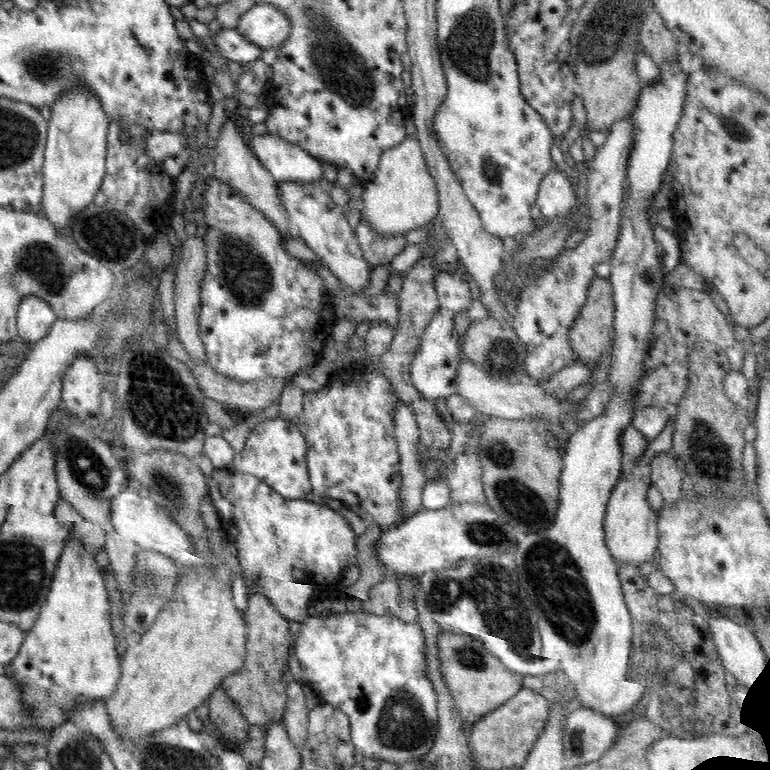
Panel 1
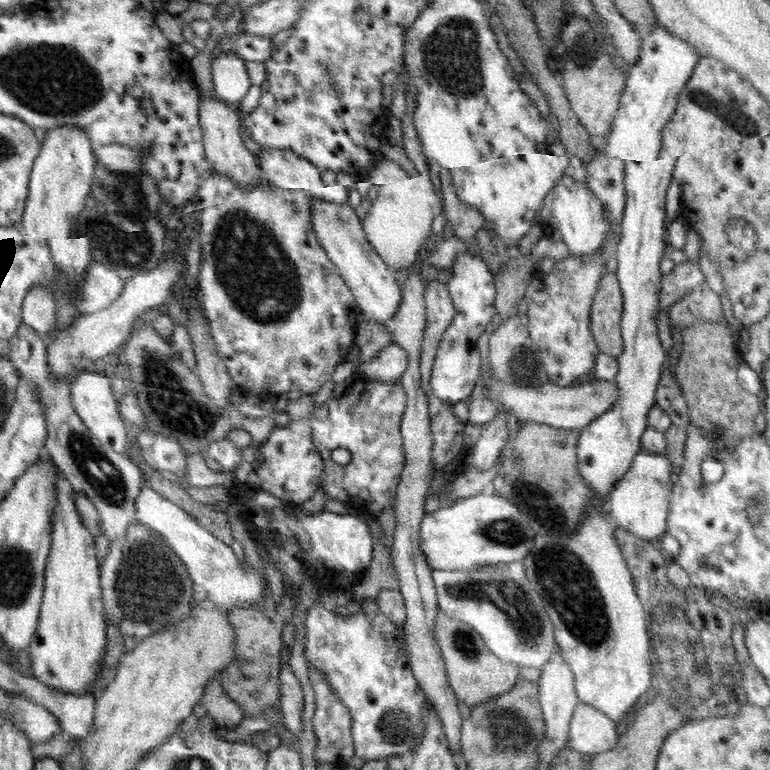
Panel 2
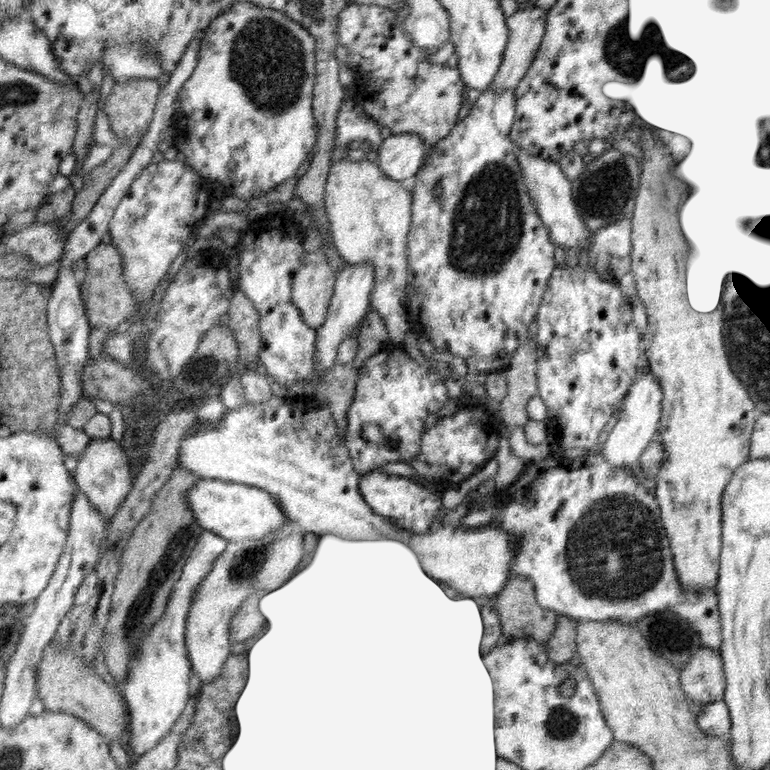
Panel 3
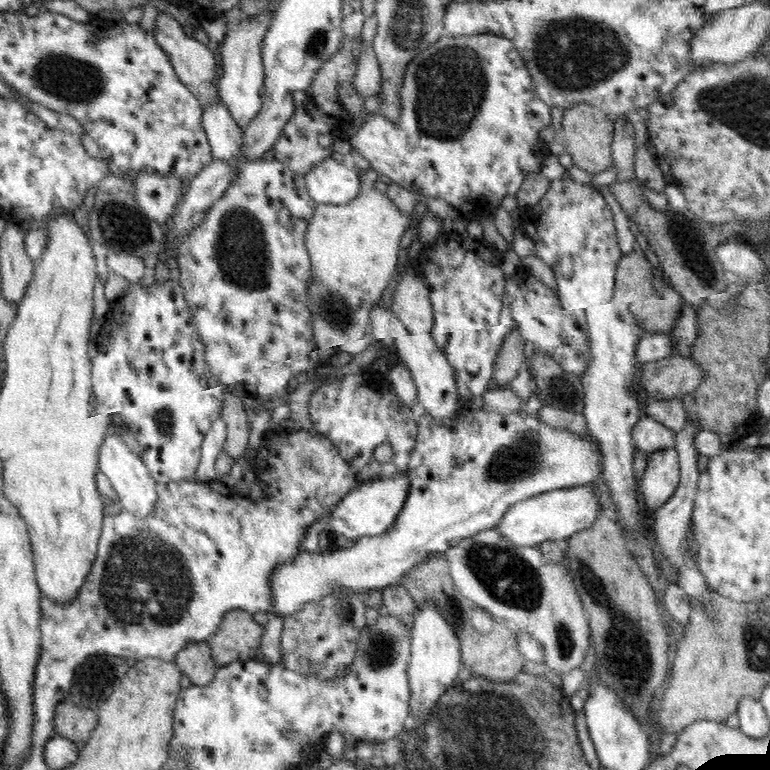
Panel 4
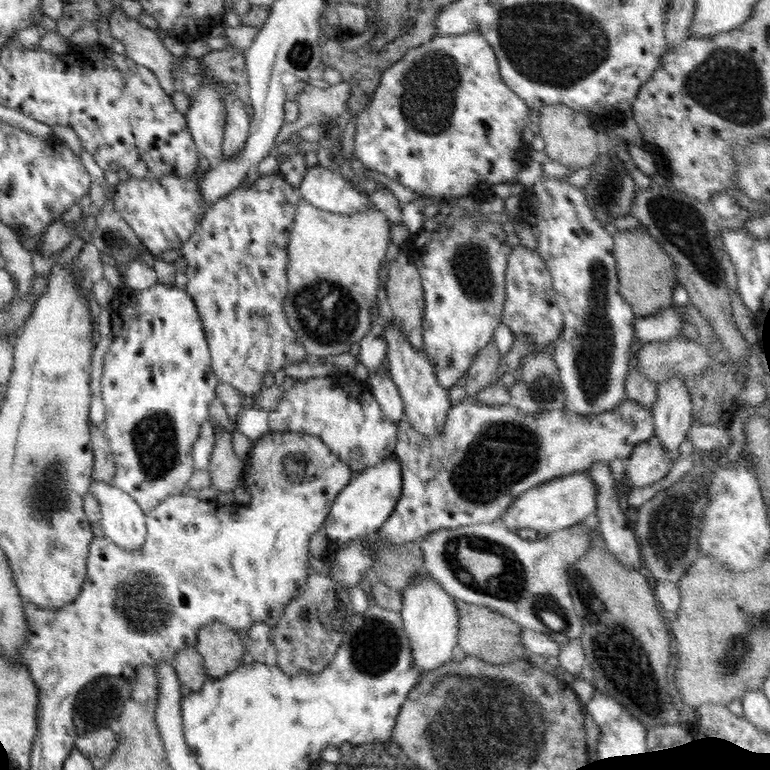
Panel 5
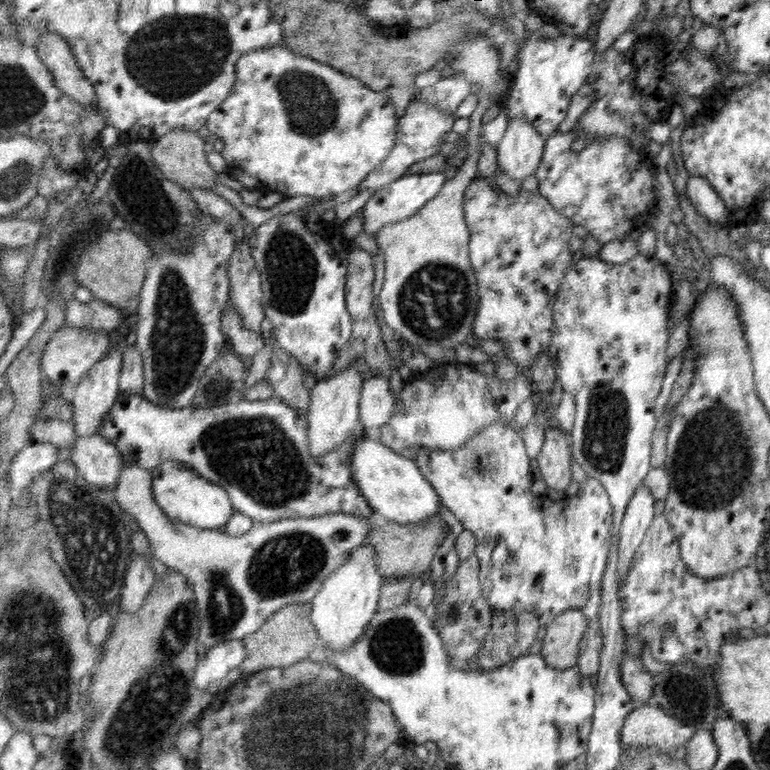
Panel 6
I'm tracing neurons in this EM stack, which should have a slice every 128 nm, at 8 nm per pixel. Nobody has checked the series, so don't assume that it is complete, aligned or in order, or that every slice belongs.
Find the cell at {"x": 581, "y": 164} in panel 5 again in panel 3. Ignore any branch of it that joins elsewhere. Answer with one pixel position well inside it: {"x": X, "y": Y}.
{"x": 129, "y": 106}

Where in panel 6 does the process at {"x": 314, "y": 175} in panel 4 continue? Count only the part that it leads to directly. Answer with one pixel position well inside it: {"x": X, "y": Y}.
{"x": 398, "y": 200}

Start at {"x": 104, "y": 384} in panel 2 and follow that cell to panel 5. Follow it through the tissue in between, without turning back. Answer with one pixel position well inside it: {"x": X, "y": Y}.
{"x": 122, "y": 520}

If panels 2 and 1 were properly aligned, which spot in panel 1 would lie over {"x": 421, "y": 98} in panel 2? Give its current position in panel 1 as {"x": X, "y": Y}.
{"x": 433, "y": 96}

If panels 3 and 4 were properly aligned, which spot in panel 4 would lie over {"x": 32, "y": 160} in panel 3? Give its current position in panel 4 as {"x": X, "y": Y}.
{"x": 693, "y": 171}

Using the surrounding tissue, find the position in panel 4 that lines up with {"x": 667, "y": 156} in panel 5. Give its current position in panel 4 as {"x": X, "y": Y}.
{"x": 682, "y": 169}

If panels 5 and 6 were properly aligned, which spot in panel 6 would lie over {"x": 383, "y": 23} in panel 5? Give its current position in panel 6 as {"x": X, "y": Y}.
{"x": 355, "y": 27}

